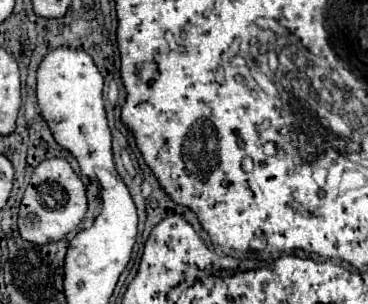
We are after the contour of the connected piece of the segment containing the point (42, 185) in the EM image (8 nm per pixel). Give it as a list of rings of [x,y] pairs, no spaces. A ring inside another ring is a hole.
[[[48,158],[34,168],[30,184],[24,192],[18,214],[20,236],[34,244],[58,242],[82,222],[86,206],[86,186],[76,176],[72,166],[64,158]]]

